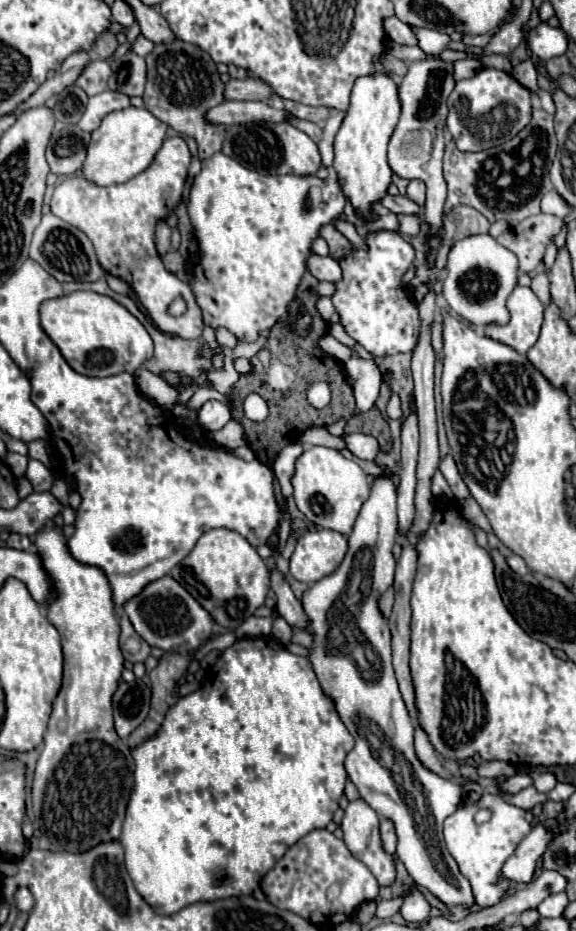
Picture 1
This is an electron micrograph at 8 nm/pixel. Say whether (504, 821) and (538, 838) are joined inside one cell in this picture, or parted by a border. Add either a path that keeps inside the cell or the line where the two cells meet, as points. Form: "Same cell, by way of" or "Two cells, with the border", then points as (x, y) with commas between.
Two cells, with the border (513, 886), (510, 881), (500, 878), (501, 869), (505, 861), (515, 852), (517, 845), (530, 833), (533, 824)

